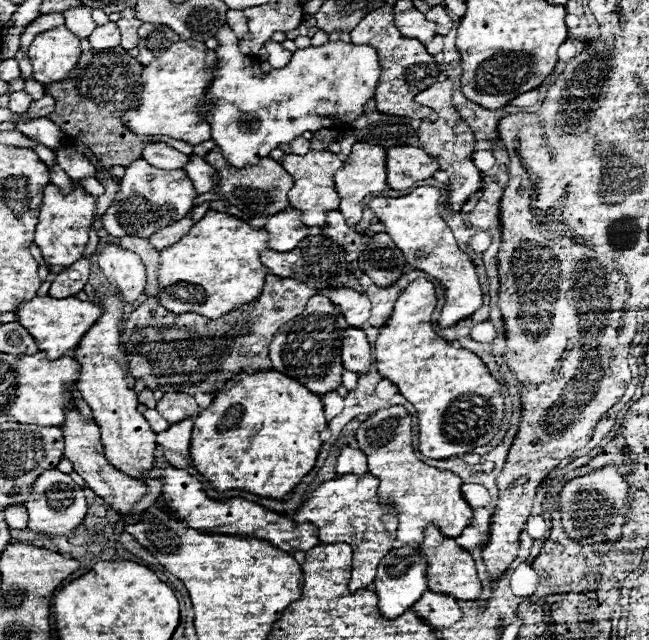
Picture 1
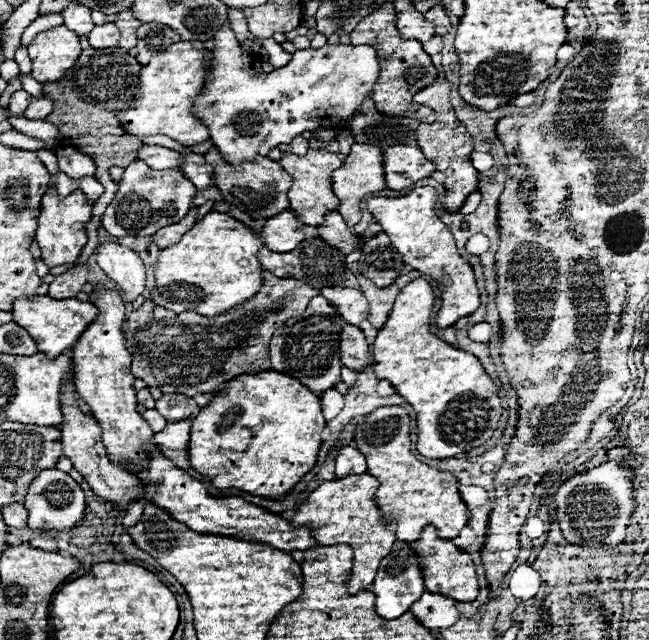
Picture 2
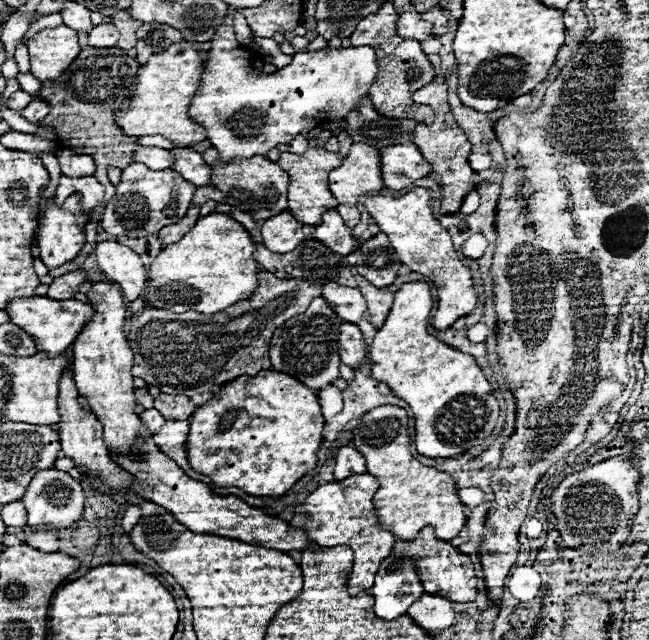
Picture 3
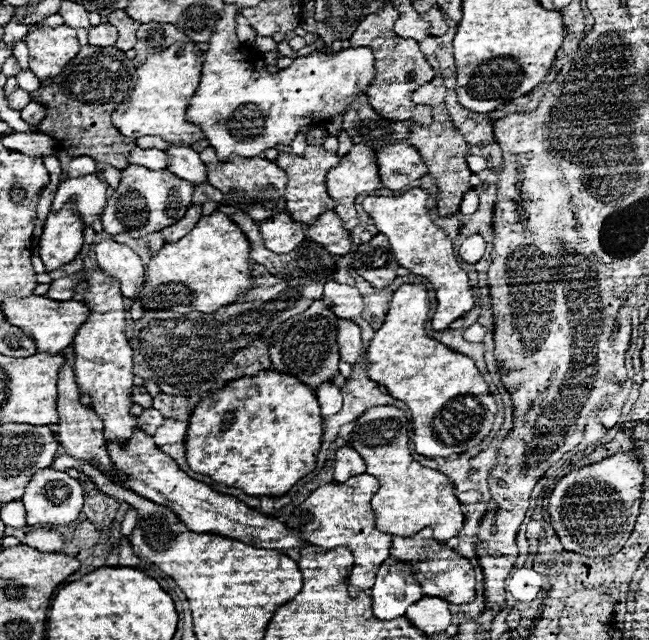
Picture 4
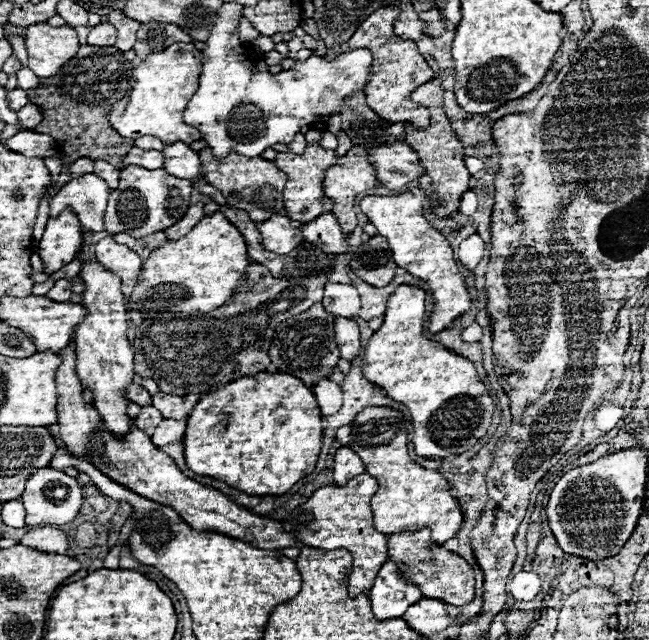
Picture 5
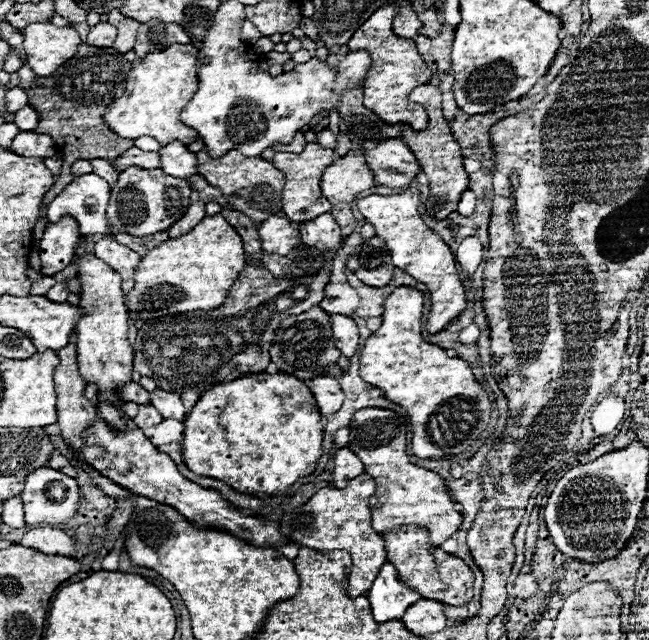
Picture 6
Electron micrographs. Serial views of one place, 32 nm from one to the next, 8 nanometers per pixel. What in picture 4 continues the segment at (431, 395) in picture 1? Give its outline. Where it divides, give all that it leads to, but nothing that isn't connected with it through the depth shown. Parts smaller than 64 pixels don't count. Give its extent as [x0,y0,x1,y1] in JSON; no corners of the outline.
[366,284,498,458]

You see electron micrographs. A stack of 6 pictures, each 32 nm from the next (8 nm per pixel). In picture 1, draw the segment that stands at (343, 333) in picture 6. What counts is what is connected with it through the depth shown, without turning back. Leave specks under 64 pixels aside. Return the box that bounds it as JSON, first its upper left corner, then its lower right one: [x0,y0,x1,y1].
[342,326,372,374]

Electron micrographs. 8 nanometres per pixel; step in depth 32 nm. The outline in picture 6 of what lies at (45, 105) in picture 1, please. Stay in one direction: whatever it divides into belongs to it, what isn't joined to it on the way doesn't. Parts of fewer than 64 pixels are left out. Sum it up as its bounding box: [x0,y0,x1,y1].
[14,104,38,130]

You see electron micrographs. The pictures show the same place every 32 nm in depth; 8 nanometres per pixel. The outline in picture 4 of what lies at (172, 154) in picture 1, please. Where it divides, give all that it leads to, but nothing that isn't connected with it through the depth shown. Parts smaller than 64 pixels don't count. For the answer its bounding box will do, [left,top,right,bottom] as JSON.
[130,148,168,170]

